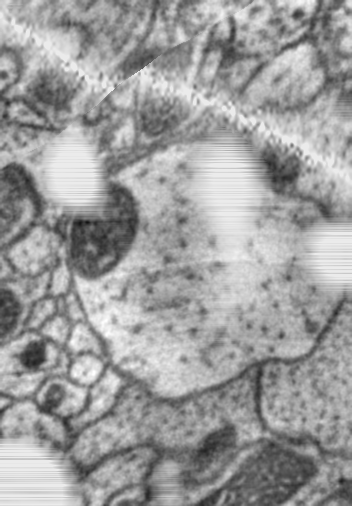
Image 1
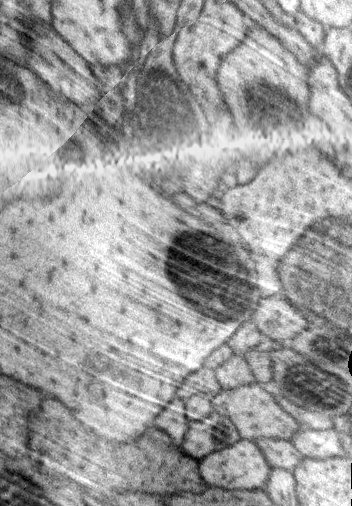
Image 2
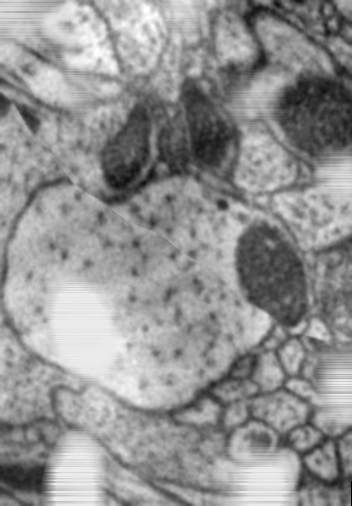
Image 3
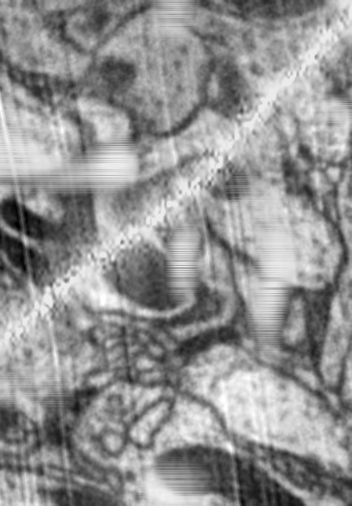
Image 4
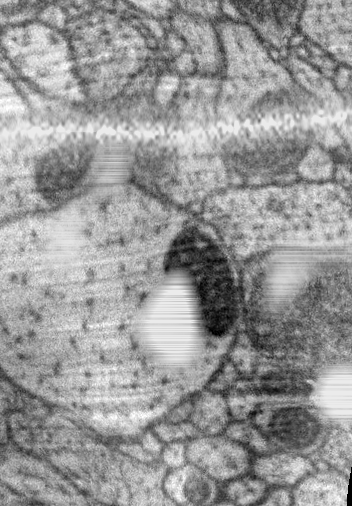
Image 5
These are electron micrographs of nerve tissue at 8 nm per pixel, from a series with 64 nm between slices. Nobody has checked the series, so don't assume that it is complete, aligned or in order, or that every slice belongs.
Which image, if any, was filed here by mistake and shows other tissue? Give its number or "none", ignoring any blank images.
4

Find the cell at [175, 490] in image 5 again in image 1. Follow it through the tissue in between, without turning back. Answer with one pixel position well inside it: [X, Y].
[66, 399]

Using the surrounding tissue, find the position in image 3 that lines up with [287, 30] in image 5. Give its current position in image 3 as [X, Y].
[315, 3]

